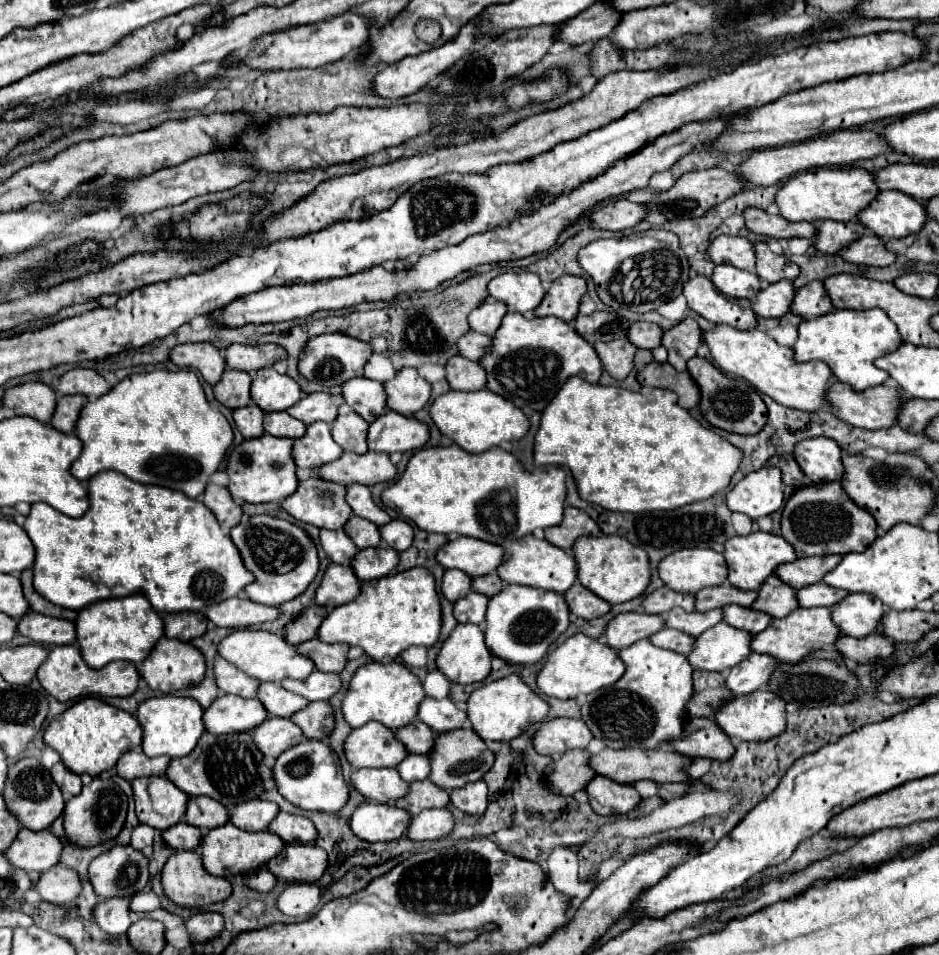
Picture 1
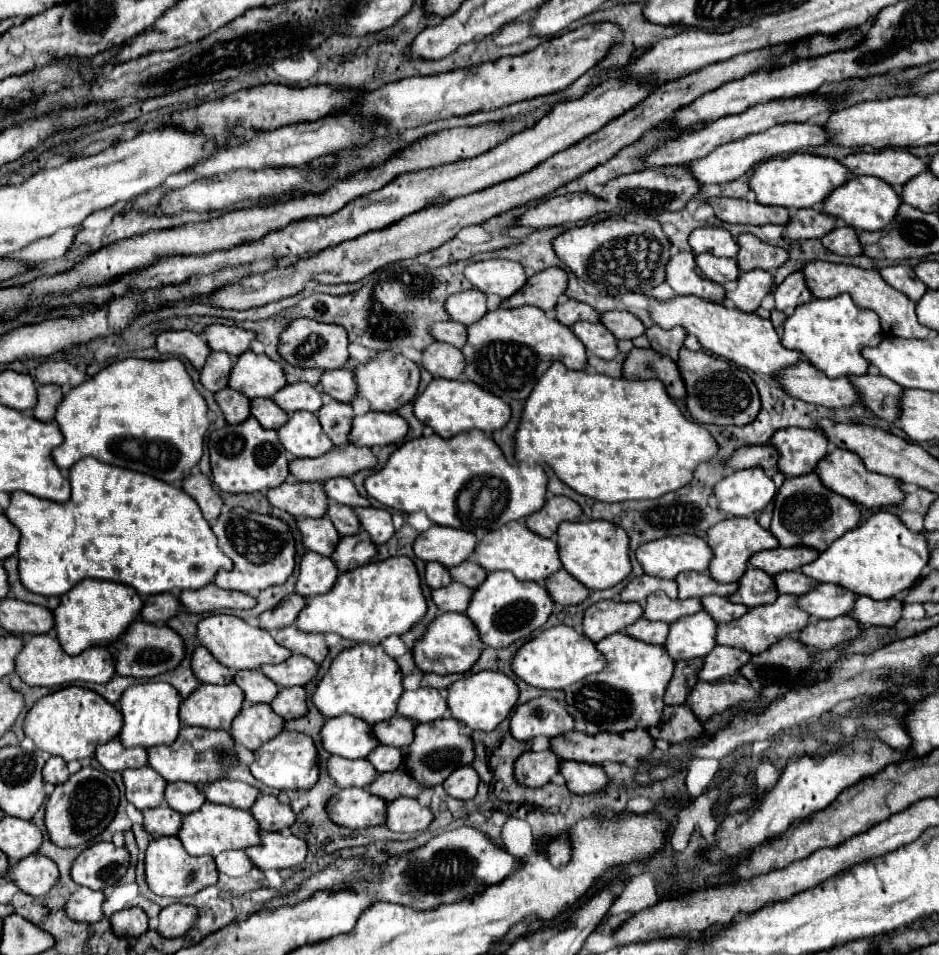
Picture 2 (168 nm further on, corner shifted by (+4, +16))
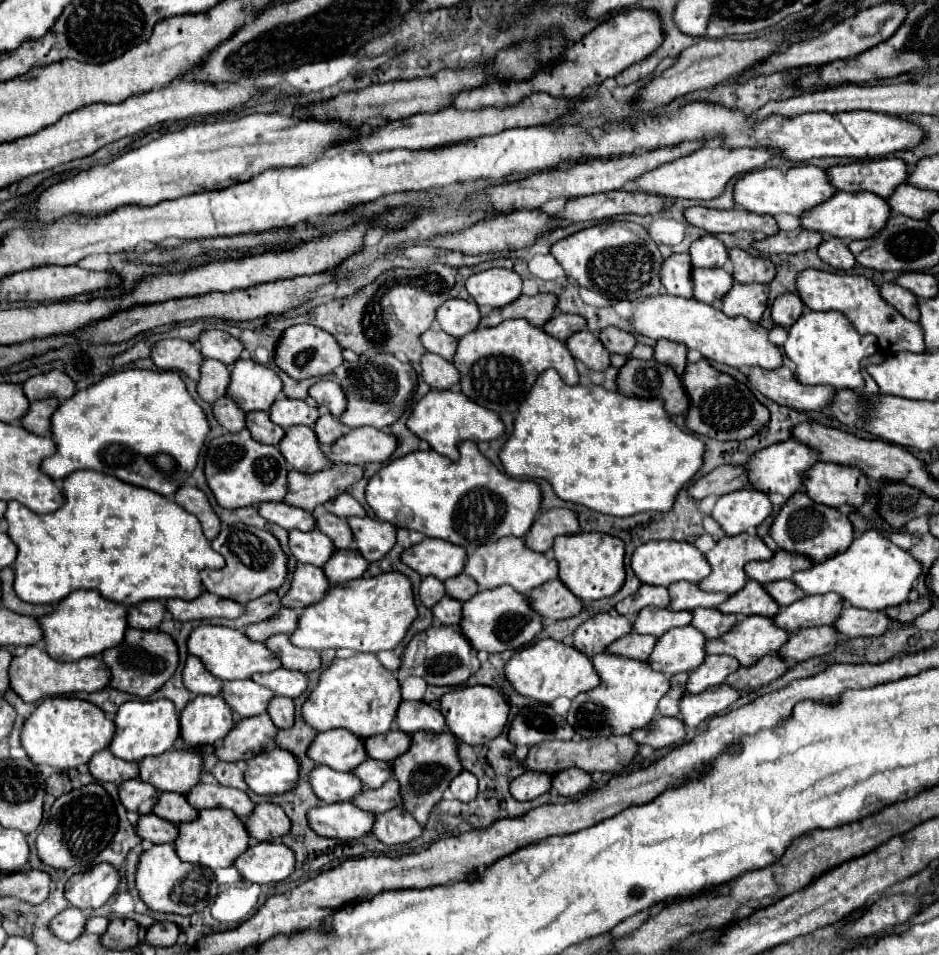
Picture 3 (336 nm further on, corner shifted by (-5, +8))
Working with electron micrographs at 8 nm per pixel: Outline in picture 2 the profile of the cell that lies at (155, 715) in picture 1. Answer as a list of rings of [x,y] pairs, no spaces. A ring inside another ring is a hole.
[[[145,682],[145,684],[135,684],[135,686],[127,688],[121,694],[119,704],[117,704],[117,708],[123,716],[119,742],[125,748],[131,748],[131,746],[151,748],[157,744],[175,742],[175,738],[181,730],[179,704],[181,704],[181,696],[177,694],[177,690],[171,684],[165,684],[165,682]]]

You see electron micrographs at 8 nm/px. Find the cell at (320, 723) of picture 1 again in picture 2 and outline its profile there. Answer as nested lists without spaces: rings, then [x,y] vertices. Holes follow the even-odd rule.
[[[283,688],[271,702],[271,708],[275,714],[279,714],[285,720],[301,718],[307,712],[305,706],[305,690],[299,688]]]

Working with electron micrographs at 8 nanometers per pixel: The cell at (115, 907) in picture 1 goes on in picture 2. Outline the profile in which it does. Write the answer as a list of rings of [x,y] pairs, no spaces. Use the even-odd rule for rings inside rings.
[[[77,888],[67,904],[63,906],[65,914],[73,922],[97,922],[103,918],[101,904],[103,904],[103,892],[91,892],[87,888]]]

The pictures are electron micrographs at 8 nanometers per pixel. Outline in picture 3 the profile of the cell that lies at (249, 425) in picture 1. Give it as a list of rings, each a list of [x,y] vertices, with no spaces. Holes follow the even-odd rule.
[[[228,396],[214,402],[214,414],[226,432],[240,432],[246,428],[246,412]]]

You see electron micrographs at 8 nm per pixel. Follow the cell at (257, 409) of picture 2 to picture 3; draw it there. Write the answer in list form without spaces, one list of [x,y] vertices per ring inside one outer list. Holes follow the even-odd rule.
[[[248,412],[246,414],[246,428],[252,432],[254,440],[258,440],[262,444],[278,444],[286,432],[270,420],[268,412]]]

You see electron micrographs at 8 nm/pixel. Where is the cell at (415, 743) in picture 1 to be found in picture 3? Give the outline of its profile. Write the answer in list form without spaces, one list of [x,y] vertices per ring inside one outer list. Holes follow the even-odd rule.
[[[390,730],[386,734],[366,738],[364,740],[364,748],[366,748],[366,752],[368,752],[370,758],[390,762],[396,756],[402,756],[404,752],[408,752],[408,744],[410,742],[412,742],[412,736],[408,736],[406,732]]]

